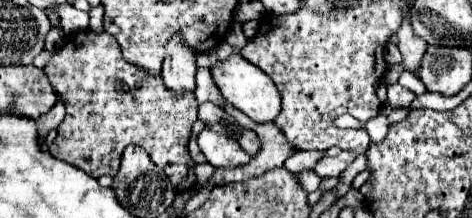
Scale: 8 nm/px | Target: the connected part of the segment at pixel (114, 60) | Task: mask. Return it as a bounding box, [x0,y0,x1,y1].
[44,29,198,191]

